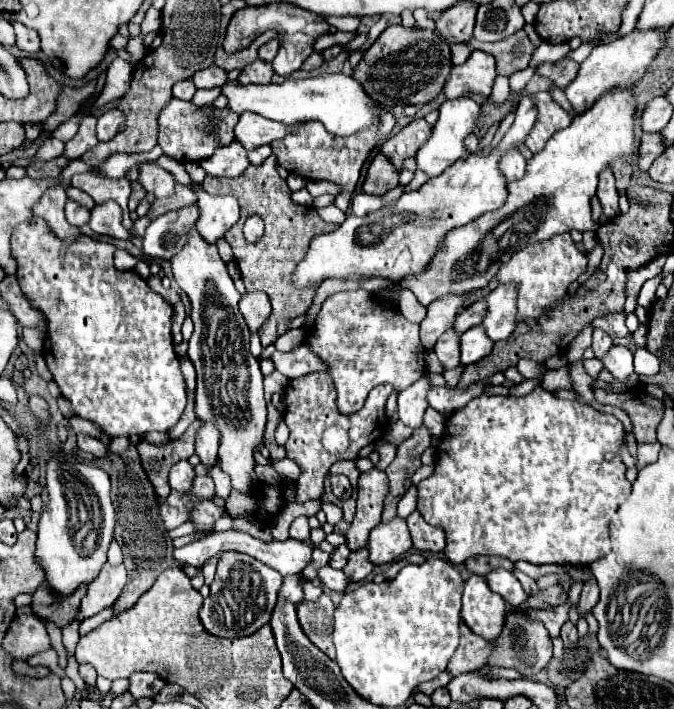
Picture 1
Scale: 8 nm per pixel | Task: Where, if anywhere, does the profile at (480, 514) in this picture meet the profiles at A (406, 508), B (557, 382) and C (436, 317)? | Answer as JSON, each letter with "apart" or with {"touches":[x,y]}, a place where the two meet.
{"A":{"touches":[416,498]},"B":{"touches":[546,389]},"C":"apart"}

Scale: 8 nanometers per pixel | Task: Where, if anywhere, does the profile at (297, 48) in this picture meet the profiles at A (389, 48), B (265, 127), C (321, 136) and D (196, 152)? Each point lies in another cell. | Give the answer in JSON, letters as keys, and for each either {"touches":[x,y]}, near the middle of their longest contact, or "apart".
{"A":"apart","B":"apart","C":"apart","D":"apart"}

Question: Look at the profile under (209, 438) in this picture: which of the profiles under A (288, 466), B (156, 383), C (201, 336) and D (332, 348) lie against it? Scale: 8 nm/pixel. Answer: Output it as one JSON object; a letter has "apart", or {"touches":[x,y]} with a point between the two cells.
{"A":"apart","B":"apart","C":{"touches":[218,434]},"D":"apart"}

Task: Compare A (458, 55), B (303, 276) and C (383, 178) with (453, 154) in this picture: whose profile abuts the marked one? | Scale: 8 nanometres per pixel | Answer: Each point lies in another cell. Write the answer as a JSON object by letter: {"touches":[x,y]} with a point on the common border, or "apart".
{"A":"apart","B":{"touches":[449,167]},"C":"apart"}

